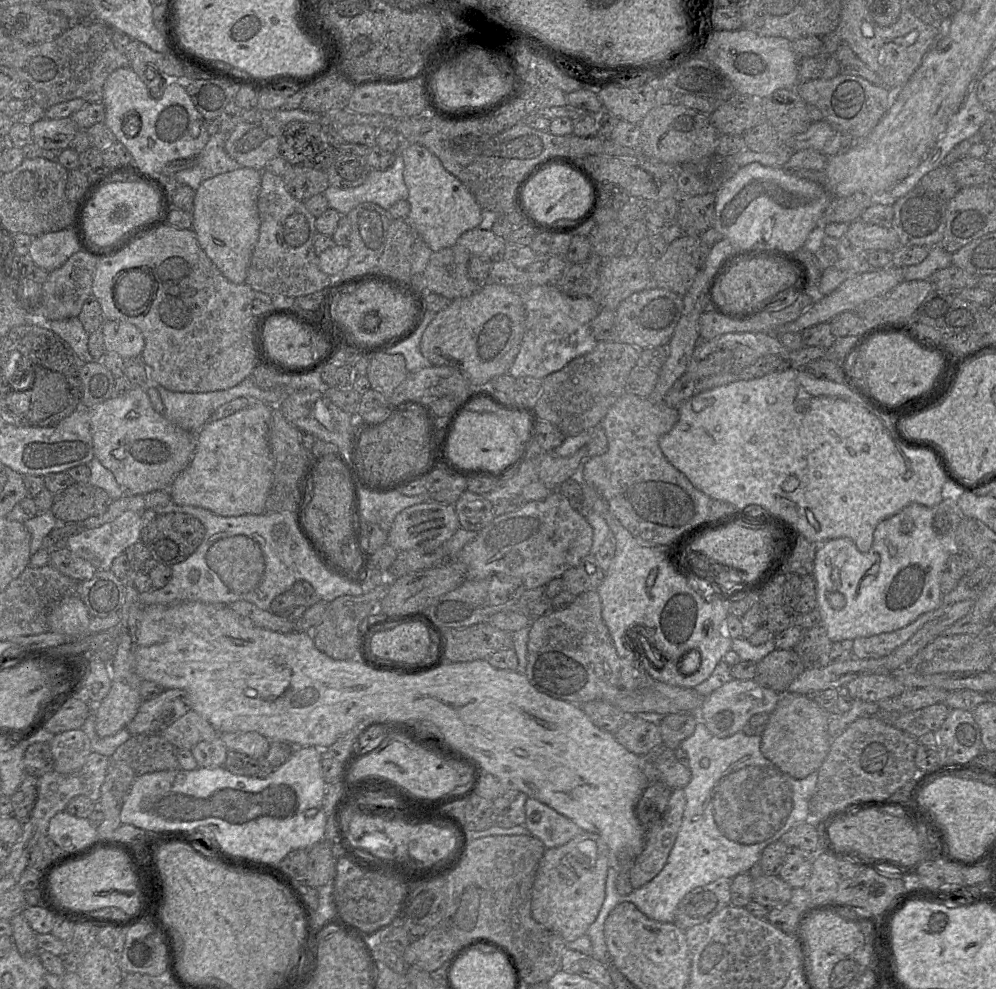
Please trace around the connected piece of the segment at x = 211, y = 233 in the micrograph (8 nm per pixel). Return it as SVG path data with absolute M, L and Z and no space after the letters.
M239 169L205 180L195 191L192 230L208 258L229 281L245 283L253 250L259 237L260 218L257 207L261 172Z

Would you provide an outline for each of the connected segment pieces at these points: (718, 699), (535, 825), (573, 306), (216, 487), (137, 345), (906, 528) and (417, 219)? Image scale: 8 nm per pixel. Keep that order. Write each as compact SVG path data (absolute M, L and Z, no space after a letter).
M731 679L705 697L699 710L699 720L713 735L720 738L728 737L742 731L744 725L753 715L770 714L775 709L779 696L779 693L761 685L756 679Z
M528 797L525 826L546 849L562 846L585 831L548 805Z
M528 283L528 285L524 286L523 288L511 288L511 289L516 289L518 291L524 303L525 315L526 315L525 332L520 346L520 350L508 372L511 376L513 376L516 379L524 376L530 376L536 379L543 380L546 376L561 370L563 367L565 367L568 363L570 363L575 358L580 357L584 354L587 354L595 348L595 346L597 345L597 341L595 340L595 338L591 333L591 322L597 316L598 312L600 311L600 308L591 297L573 298L573 297L567 296L558 288L557 285L531 285Z
M256 402L225 418L208 421L196 433L196 448L190 463L169 487L173 501L179 505L201 507L220 516L265 513L274 472L274 457L269 444L271 414L271 405Z
M105 320L101 330L106 351L115 352L122 358L141 356L145 341L135 325L120 320Z
M946 496L945 499L934 507L925 507L920 504L910 504L896 515L881 521L874 531L874 538L870 550L862 550L849 538L831 539L817 545L814 568L812 575L815 579L816 608L821 616L821 625L832 642L853 641L856 638L870 637L882 633L890 633L906 627L915 621L920 615L935 610L942 605L943 594L941 592L941 575L947 558L955 551L955 536L957 528L962 520L958 508L954 502L954 496Z
M407 144L402 153L396 154L401 154L404 160L403 178L408 189L407 201L410 205L406 220L433 252L457 244L463 233L480 225L483 210L474 196L426 147Z

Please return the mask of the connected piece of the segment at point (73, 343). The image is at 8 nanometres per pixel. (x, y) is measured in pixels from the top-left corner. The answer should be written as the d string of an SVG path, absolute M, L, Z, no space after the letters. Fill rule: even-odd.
M78 317L53 321L49 319L35 319L46 329L51 330L66 341L72 348L77 358L85 363L94 359L88 350L89 334L85 331Z

